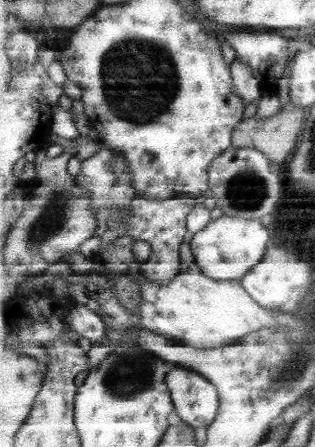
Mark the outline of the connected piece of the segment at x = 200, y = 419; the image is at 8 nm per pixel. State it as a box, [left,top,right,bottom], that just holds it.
[167,366,222,428]

